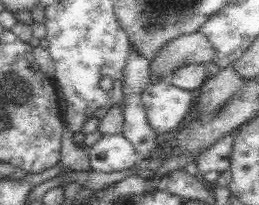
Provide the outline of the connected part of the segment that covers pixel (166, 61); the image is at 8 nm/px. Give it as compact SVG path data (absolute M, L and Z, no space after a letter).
M197 31L173 38L163 46L162 50L150 62L154 77L170 82L171 74L187 64L212 63L216 58L216 47L202 32Z

